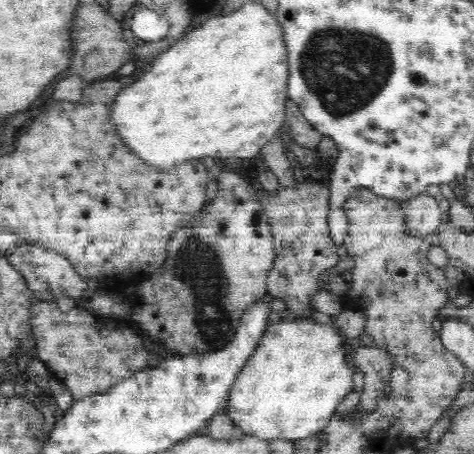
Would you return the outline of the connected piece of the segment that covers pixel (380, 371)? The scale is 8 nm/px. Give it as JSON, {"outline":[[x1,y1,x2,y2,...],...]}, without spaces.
{"outline":[[356,345,352,348,352,359,357,371,364,373,364,389,358,405,360,409,370,411,376,407,376,399,382,395,382,387,390,381,390,355,379,347]]}

